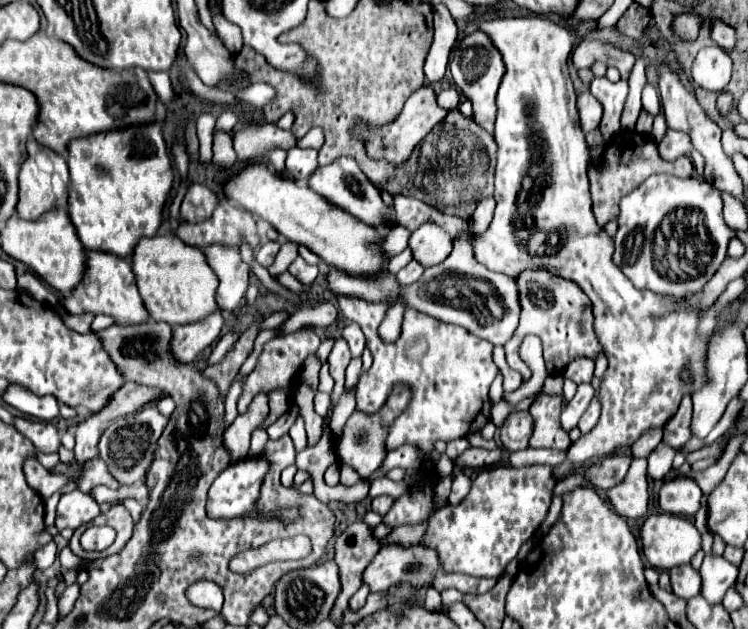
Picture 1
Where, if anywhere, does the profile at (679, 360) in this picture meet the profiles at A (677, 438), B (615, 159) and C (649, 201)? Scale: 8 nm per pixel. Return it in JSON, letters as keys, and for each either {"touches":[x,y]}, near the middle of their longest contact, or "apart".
{"A":{"touches":[678,407]},"B":{"touches":[591,200]},"C":{"touches":[631,281]}}

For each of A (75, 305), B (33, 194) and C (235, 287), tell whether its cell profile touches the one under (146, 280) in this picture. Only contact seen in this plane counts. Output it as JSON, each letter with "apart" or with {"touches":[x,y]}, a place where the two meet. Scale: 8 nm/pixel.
{"A":{"touches":[138,290]},"B":"apart","C":{"touches":[215,276]}}

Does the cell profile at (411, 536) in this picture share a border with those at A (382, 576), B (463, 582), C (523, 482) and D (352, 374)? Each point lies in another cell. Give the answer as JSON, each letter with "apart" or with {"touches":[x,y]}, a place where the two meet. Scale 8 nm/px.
{"A":{"touches":[401,543]},"B":"apart","C":{"touches":[426,530]},"D":"apart"}

